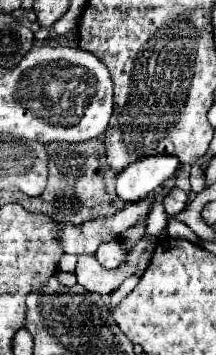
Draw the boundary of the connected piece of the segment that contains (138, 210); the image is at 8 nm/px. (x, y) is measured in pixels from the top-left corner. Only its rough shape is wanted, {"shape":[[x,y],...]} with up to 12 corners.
{"shape":[[154,195],[84,225],[64,225],[64,251],[94,255],[154,207]]}

